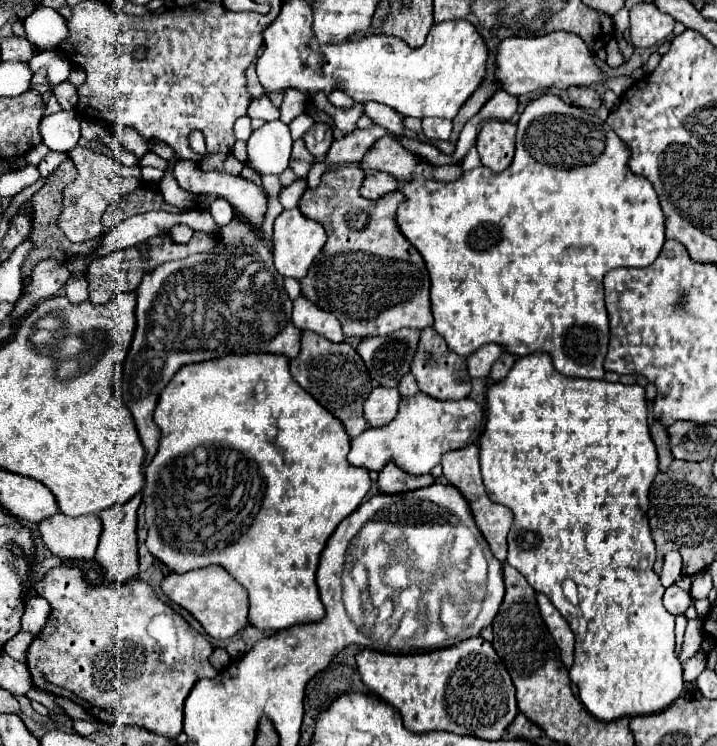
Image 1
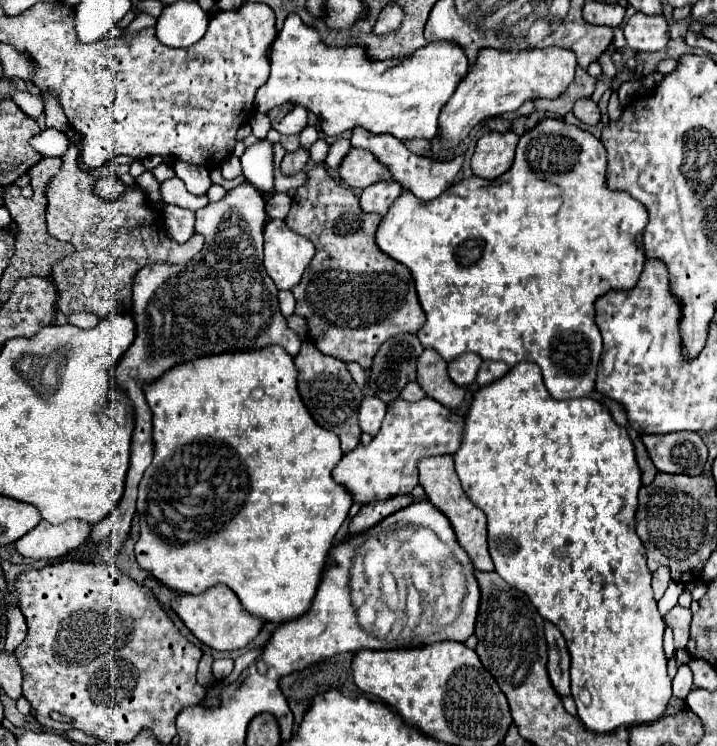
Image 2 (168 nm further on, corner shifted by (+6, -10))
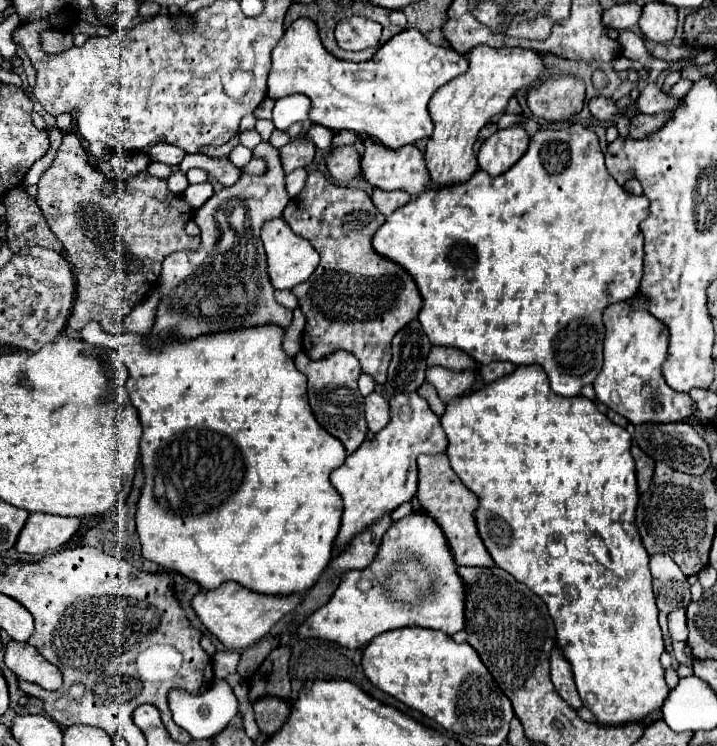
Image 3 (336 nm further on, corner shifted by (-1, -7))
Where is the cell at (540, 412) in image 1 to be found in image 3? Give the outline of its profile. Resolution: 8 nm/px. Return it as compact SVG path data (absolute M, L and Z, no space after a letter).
M526 365L518 367L512 375L498 379L496 383L486 385L484 389L464 395L460 399L452 399L452 403L446 405L446 413L440 417L442 429L448 437L446 455L450 459L452 471L460 477L460 481L478 497L478 507L474 513L478 533L482 537L482 543L486 545L490 557L494 563L508 571L516 581L530 587L540 599L548 605L548 611L556 625L556 639L558 647L564 655L564 659L570 663L574 681L578 687L578 693L582 701L586 701L588 693L594 693L596 703L590 705L590 711L598 717L598 723L602 725L624 725L632 721L640 721L650 711L660 709L668 687L664 681L664 669L660 665L660 655L664 651L662 631L658 625L658 607L652 593L652 575L648 569L648 553L640 541L640 535L634 525L634 511L638 503L638 487L636 487L636 473L634 473L634 459L630 455L630 435L626 429L614 425L604 413L596 409L596 405L586 397L560 397L550 389L548 377L540 365Z

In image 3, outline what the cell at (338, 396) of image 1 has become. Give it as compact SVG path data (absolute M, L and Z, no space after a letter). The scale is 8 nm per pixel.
M300 351L294 357L294 365L308 377L308 399L316 421L344 445L346 453L354 453L364 443L368 433L364 421L364 397L358 391L358 359L348 351L336 351L320 361L310 361L304 351Z

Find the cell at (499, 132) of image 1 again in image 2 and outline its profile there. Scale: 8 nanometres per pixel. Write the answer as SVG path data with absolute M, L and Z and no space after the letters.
M513 130L483 134L471 156L471 170L475 176L495 180L511 168L519 136Z

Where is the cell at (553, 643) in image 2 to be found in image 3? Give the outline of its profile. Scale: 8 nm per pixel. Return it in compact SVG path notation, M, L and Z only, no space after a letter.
M554 647L552 657L550 657L550 673L552 673L552 683L556 687L556 691L560 693L560 697L574 709L582 707L582 699L576 691L574 685L574 675L572 669L568 665L568 661L562 657L562 653L558 651L558 647Z

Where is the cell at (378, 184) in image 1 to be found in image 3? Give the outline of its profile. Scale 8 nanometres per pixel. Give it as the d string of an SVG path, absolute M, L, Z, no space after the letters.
M374 189L372 193L372 201L376 205L376 209L382 213L382 215L392 215L398 207L402 207L404 203L408 203L412 197L398 189L398 191L380 191L380 189Z

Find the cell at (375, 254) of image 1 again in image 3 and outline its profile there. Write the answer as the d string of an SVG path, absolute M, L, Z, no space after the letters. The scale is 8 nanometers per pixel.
M314 171L308 175L302 193L286 205L284 219L296 235L308 239L320 253L320 265L310 279L292 289L306 315L302 349L308 351L306 355L312 361L344 349L360 361L362 373L384 385L390 341L406 323L418 317L422 307L422 297L412 277L372 249L372 235L386 217L364 191L330 185L320 171Z

